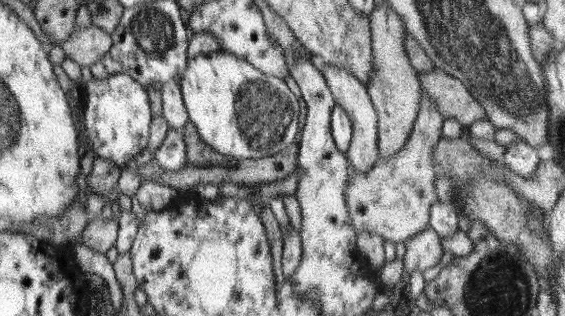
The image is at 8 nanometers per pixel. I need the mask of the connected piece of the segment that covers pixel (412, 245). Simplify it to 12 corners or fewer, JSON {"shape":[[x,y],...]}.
{"shape":[[429,225],[406,240],[404,272],[423,273],[444,254],[442,238]]}

